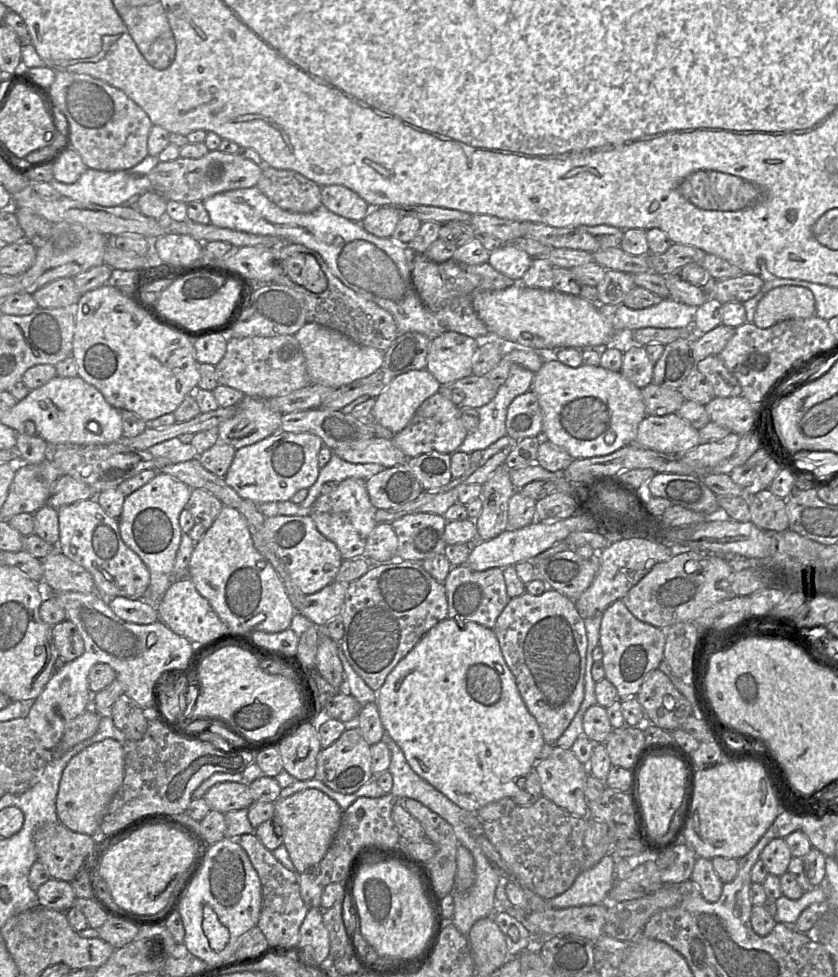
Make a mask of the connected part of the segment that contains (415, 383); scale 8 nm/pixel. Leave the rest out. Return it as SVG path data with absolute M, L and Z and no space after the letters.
M426 368L398 375L375 399L370 419L395 435L407 426L420 405L437 393L440 386Z

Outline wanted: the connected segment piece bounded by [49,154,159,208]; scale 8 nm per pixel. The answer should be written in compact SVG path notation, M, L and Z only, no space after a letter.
M147 155L140 163L132 168L118 171L102 171L92 168L86 169L79 179L66 184L53 179L50 185L63 196L80 202L88 202L101 206L130 206L136 208L136 202L144 193L150 189L149 173L159 163L158 156Z

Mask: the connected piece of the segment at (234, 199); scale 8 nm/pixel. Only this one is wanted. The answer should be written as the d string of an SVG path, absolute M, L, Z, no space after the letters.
M257 186L220 192L202 202L212 225L278 237L286 243L301 244L320 254L332 273L345 286L392 315L397 326L397 336L418 332L434 339L446 332L436 314L422 303L412 283L413 252L392 238L377 237L367 232L360 222L334 214L323 204L311 213L283 210L270 201Z

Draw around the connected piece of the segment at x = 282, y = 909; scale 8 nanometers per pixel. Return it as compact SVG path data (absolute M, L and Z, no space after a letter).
M254 833L230 839L244 849L260 878L262 908L257 927L263 932L269 945L296 947L300 939L300 926L309 910L301 897L299 873L284 867Z

